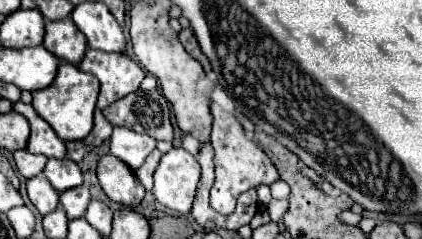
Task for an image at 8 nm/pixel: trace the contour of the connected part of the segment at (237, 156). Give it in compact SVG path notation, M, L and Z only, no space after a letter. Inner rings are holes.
M211 101L213 131L211 145L215 149L215 185L211 189L211 207L221 215L231 215L237 203L237 197L247 189L257 189L259 185L273 185L279 179L279 173L271 159L245 137L245 131L233 113L223 111L217 103Z

